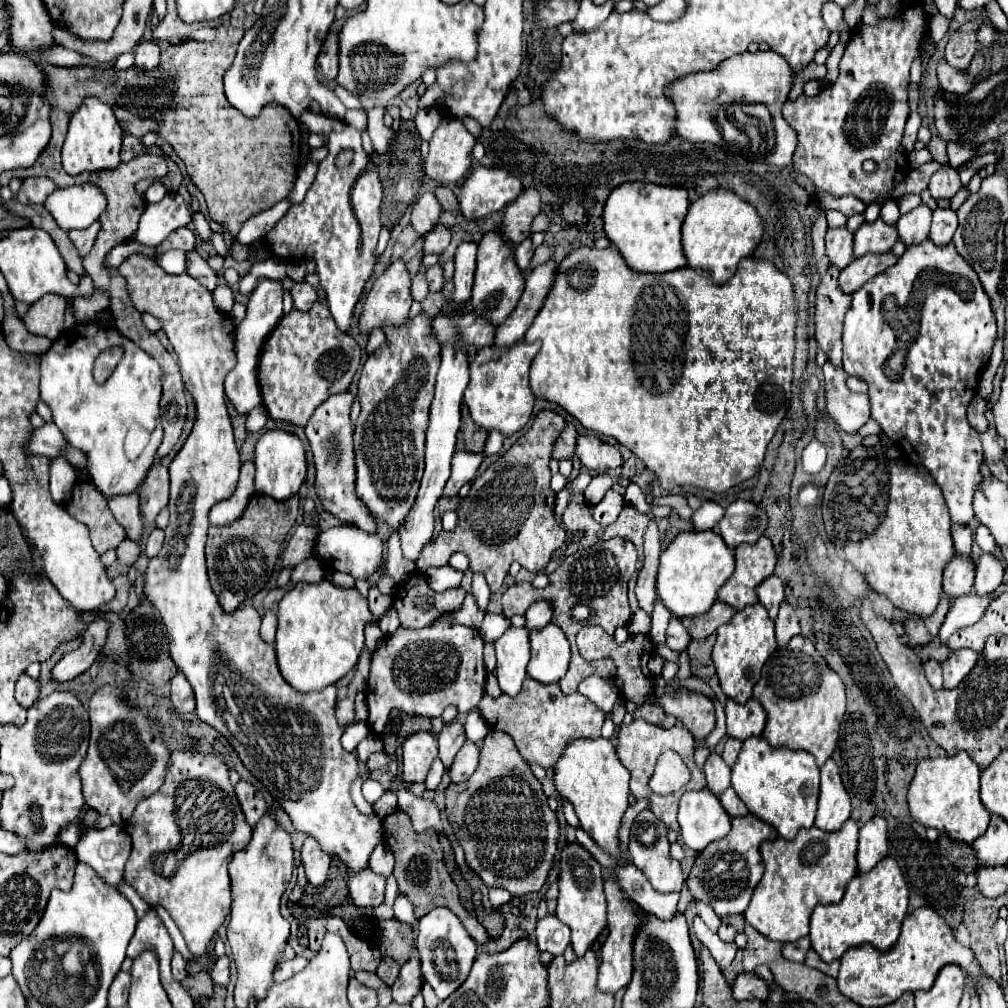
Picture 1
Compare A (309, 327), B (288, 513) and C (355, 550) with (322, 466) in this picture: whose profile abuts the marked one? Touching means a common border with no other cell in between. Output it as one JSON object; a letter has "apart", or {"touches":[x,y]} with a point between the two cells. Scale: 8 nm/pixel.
{"A":{"touches":[323,402]},"B":"apart","C":{"touches":[359,528]}}

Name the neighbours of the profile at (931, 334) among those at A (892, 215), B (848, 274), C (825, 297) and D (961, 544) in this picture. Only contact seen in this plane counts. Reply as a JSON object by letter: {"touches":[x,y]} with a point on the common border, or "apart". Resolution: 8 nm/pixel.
{"A":"apart","B":{"touches":[875,276]},"C":{"touches":[841,331]},"D":{"touches":[960,526]}}

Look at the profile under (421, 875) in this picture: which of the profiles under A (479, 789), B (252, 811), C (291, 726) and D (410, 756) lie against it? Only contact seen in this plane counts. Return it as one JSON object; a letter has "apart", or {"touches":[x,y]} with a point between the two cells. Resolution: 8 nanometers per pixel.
{"A":"apart","B":"apart","C":{"touches":[383,830]},"D":"apart"}

